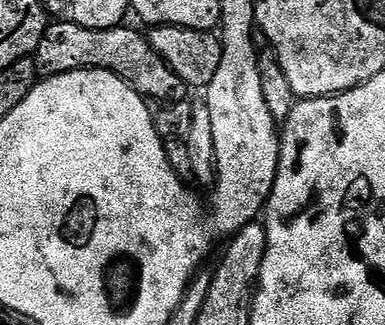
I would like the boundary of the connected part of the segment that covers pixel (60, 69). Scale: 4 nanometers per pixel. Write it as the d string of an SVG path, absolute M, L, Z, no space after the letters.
M64 21L49 22L42 41L38 41L34 56L37 76L49 79L71 71L99 69L125 79L139 95L158 103L183 103L189 98L190 89L182 77L178 77L178 73L174 73L162 57L158 57L143 34L139 35L129 25L114 29L82 29L82 25L71 21L60 22Z

